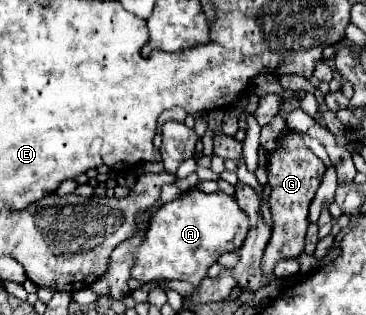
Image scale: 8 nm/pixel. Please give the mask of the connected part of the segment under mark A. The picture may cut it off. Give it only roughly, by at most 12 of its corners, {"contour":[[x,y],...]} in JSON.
{"contour":[[183,192],[153,214],[131,278],[197,288],[241,248],[225,192]]}

